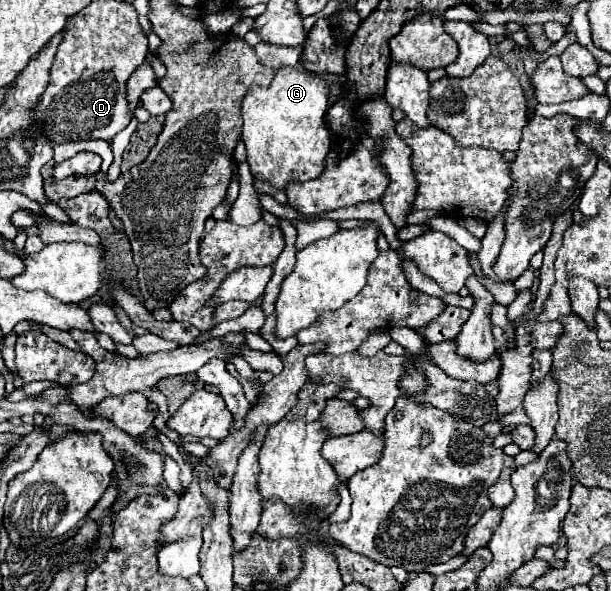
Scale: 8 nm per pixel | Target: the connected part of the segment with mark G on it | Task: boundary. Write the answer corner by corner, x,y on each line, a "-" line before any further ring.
286,66
276,70
268,88
252,86
242,102
242,140
252,176
268,182
276,190
284,190
294,180
306,182
318,178
332,144
324,124
326,104
326,82
300,68

